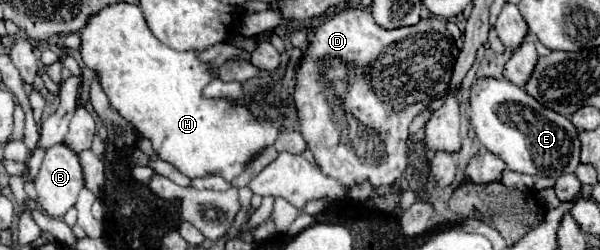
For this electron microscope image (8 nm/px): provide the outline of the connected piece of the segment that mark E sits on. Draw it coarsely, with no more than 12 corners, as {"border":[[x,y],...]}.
{"border":[[510,81],[470,89],[476,139],[510,171],[580,165],[576,127]]}

